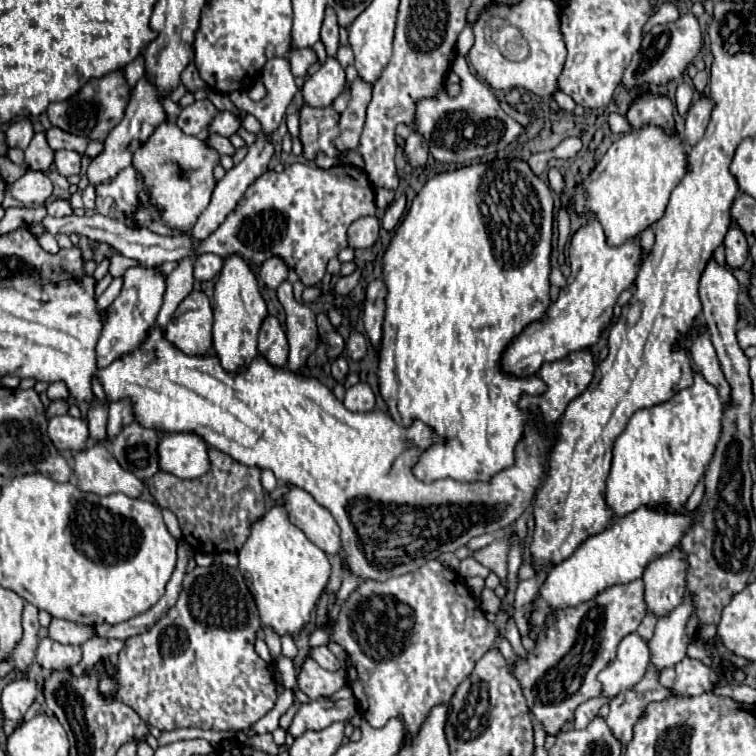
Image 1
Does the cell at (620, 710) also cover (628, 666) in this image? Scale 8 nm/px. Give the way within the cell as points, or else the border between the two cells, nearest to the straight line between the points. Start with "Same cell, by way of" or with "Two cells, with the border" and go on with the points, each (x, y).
Two cells, with the border (609, 700), (618, 696), (619, 692), (627, 691), (629, 688), (633, 688), (635, 684), (638, 684), (643, 679), (650, 665)

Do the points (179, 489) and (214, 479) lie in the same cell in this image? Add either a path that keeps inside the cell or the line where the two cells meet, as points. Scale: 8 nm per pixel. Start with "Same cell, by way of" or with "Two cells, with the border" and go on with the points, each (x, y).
Same cell, by way of (198, 487)

